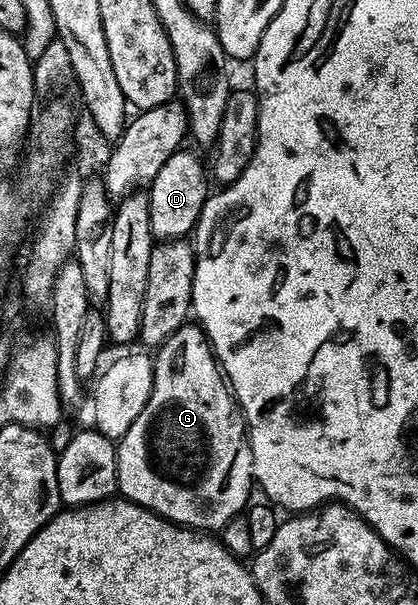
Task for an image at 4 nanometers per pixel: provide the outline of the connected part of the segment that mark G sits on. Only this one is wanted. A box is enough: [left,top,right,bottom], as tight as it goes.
[116,322,255,534]

